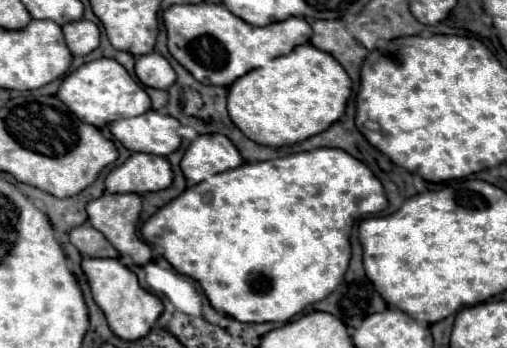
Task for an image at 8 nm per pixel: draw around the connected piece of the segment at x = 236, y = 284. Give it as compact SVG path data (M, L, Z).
M314 149L272 161L244 163L188 187L158 209L140 229L142 237L164 249L164 259L196 279L210 305L242 323L286 323L308 305L326 299L344 279L350 263L350 233L362 215L380 213L388 199L378 177L342 149Z

